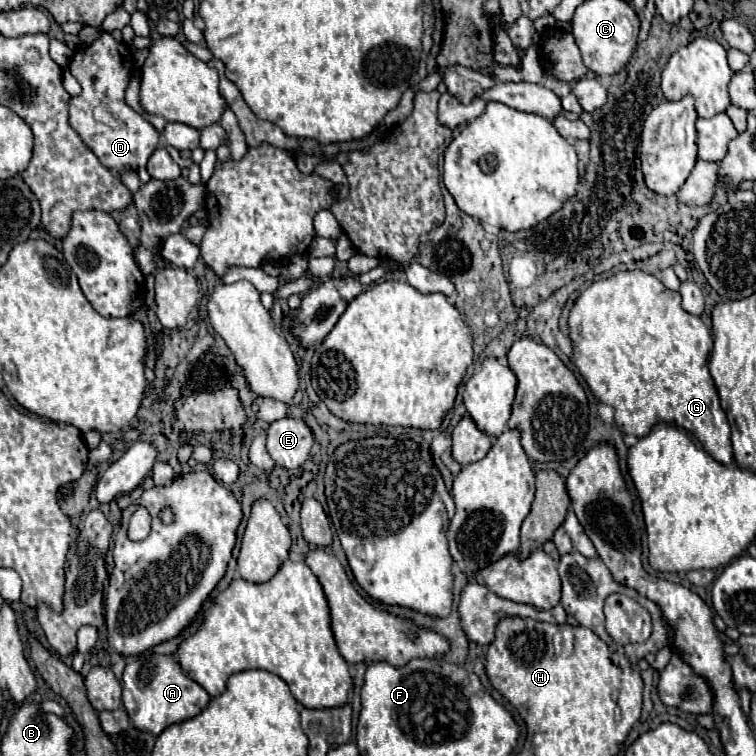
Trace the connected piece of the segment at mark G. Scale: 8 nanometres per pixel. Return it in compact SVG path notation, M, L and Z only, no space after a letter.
M641 269L619 271L607 279L595 281L577 297L569 313L567 329L573 345L573 365L587 381L593 395L615 409L615 425L619 431L641 437L649 433L649 427L653 427L657 419L665 419L665 423L677 423L695 433L705 451L719 463L729 465L733 461L731 429L709 373L713 339L697 315L689 315L681 309L681 295L677 295L677 291L667 289L655 275Z

